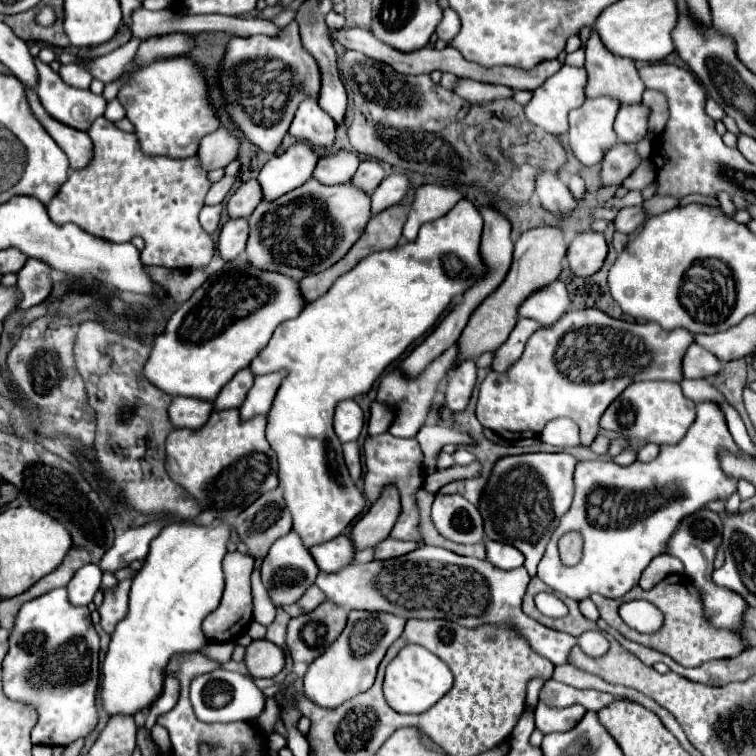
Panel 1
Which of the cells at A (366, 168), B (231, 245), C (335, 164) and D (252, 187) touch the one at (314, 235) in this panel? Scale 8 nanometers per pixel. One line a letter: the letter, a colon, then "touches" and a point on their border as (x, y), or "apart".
A: touches (360, 187)
B: touches (248, 235)
C: touches (330, 184)
D: touches (255, 208)

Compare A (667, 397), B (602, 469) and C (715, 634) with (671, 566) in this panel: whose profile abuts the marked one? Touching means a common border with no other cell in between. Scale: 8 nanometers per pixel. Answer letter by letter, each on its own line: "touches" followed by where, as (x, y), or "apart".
A: apart
B: touches (648, 565)
C: touches (659, 581)

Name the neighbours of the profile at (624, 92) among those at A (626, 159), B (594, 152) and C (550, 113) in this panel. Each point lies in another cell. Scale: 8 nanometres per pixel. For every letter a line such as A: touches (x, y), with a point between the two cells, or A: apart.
A: apart
B: touches (606, 95)
C: touches (586, 81)

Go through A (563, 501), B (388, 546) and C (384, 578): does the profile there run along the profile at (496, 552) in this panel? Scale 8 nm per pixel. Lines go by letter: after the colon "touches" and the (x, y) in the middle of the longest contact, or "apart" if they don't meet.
A: touches (509, 544)
B: apart
C: touches (502, 569)

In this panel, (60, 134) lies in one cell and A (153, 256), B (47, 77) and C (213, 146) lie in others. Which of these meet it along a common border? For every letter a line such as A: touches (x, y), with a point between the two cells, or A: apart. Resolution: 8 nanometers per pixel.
A: touches (91, 154)
B: touches (54, 117)
C: apart

